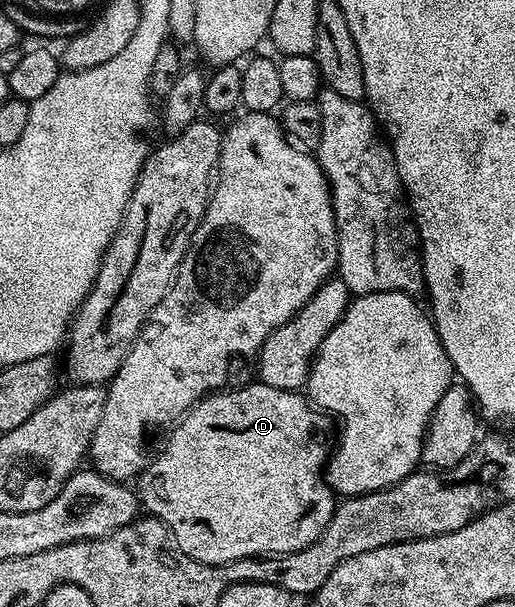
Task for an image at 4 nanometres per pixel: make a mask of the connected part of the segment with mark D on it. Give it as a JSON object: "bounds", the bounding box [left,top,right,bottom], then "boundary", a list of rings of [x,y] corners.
{"bounds":[137,381,337,563],"boundary":[[[252,381],[248,387],[239,387],[236,391],[231,390],[223,389],[218,393],[204,395],[182,419],[174,424],[170,432],[172,435],[168,437],[163,452],[156,459],[154,456],[148,462],[137,479],[139,502],[145,508],[146,514],[160,519],[170,531],[175,544],[186,555],[202,563],[232,563],[254,555],[280,555],[293,553],[297,549],[305,549],[305,545],[313,545],[313,541],[321,537],[325,525],[329,525],[329,517],[333,517],[337,506],[337,496],[325,478],[329,443],[327,447],[327,431],[323,428],[324,416],[299,391],[277,389],[273,385],[265,385],[258,381]]]}

